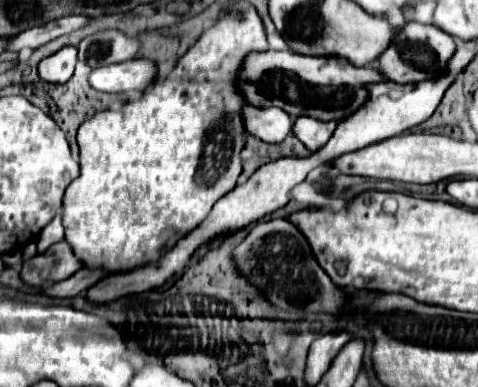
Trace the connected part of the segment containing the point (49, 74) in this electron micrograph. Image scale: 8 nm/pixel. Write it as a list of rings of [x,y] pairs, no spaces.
[[[65,46],[39,62],[39,76],[45,82],[65,84],[73,76],[75,64],[77,64],[77,46]]]

